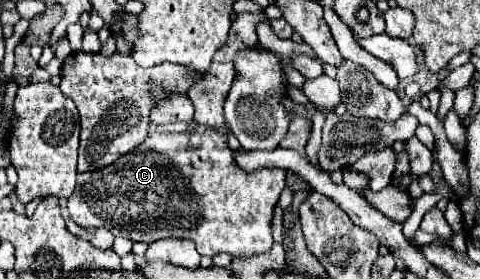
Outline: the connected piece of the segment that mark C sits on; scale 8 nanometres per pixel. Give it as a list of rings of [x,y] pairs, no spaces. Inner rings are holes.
[[[199,125],[193,133],[159,133],[149,131],[149,137],[141,147],[133,149],[125,157],[119,157],[113,165],[77,175],[77,189],[69,197],[71,219],[83,229],[105,227],[115,237],[131,241],[153,243],[165,237],[191,239],[197,245],[199,255],[213,257],[217,253],[231,253],[233,257],[251,257],[273,247],[271,219],[273,209],[285,189],[285,169],[257,169],[247,173],[233,161],[233,151],[227,147],[225,133],[229,129],[211,129]]]

